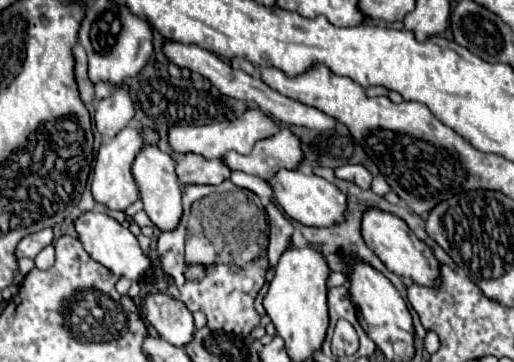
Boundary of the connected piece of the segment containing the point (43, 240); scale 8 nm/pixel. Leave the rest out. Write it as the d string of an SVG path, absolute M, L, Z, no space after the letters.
M44 228L40 232L34 232L34 234L28 234L24 236L18 246L16 246L16 258L36 258L36 254L46 248L48 244L52 244L54 240L54 234L52 234L52 228Z

